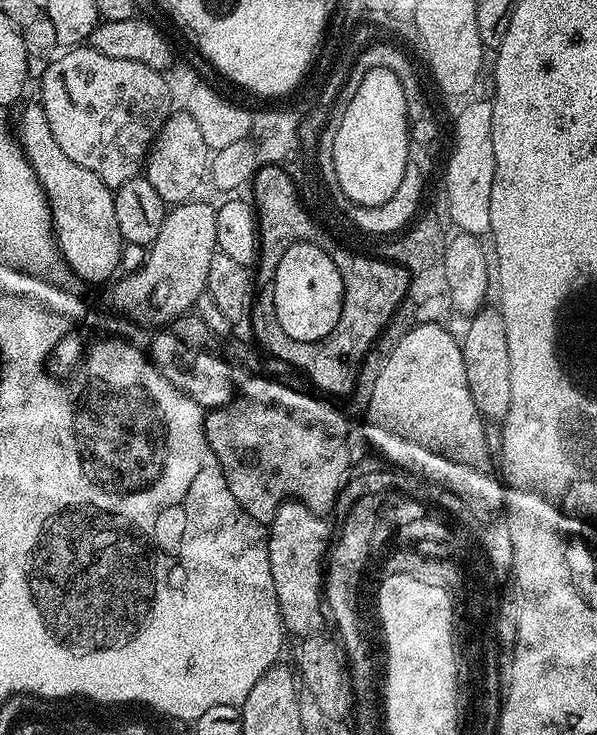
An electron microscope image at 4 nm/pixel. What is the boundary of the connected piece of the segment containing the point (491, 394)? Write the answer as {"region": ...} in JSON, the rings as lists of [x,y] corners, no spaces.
{"region":[[[484,306],[471,317],[470,330],[460,341],[462,362],[466,366],[466,386],[470,386],[470,398],[485,421],[503,422],[510,410],[510,349],[506,347],[506,326],[496,306]]]}

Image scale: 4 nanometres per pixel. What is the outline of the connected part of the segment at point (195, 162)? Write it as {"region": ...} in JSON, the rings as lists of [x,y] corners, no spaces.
{"region":[[[176,110],[169,115],[168,121],[160,128],[160,133],[152,141],[152,146],[148,150],[146,157],[146,177],[154,190],[158,192],[158,197],[164,200],[168,206],[187,203],[194,197],[195,191],[200,184],[205,183],[210,172],[210,150],[206,146],[206,138],[202,138],[202,129],[198,127],[198,122],[190,118],[187,110]]]}

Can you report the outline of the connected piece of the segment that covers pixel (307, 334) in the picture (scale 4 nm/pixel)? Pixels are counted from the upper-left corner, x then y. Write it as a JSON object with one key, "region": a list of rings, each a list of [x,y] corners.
{"region":[[[309,240],[298,242],[298,246],[287,254],[282,256],[282,262],[278,262],[280,276],[273,288],[278,326],[282,326],[290,338],[303,344],[315,345],[327,341],[344,312],[344,283],[340,268],[334,266],[334,258],[330,258],[326,249]]]}

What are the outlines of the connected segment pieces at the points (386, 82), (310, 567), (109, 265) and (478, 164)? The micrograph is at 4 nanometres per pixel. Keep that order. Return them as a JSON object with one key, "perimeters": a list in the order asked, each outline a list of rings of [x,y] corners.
{"perimeters":[[[[374,69],[348,97],[338,117],[334,139],[334,169],[346,198],[362,207],[381,206],[393,197],[408,160],[409,126],[406,94],[397,74]]],[[[286,500],[282,506],[278,506],[275,518],[270,521],[266,528],[266,535],[268,538],[268,553],[270,554],[270,574],[274,574],[274,590],[276,591],[276,597],[278,598],[278,606],[280,607],[280,618],[284,622],[285,629],[289,633],[292,632],[296,635],[296,638],[303,638],[305,636],[314,636],[321,631],[320,628],[324,624],[324,618],[326,622],[326,605],[325,605],[325,569],[326,569],[326,557],[330,551],[330,535],[327,532],[328,521],[321,513],[312,512],[306,507],[300,500]]],[[[38,102],[26,105],[21,110],[20,117],[15,117],[14,135],[46,194],[48,205],[52,211],[52,230],[56,234],[56,245],[59,246],[62,258],[68,263],[73,277],[77,281],[89,280],[92,284],[100,284],[103,280],[108,279],[111,281],[120,268],[120,255],[125,245],[115,214],[113,189],[108,188],[106,182],[102,182],[102,178],[98,178],[98,174],[94,174],[94,170],[86,170],[86,166],[78,166],[78,162],[72,161],[58,147],[58,141],[50,131],[50,122],[46,122],[46,110]]],[[[473,99],[473,104],[468,104],[456,116],[456,144],[451,145],[452,157],[450,158],[450,171],[448,172],[448,192],[450,193],[450,218],[453,225],[460,232],[468,232],[470,235],[484,238],[492,231],[490,226],[490,190],[494,186],[494,142],[492,141],[492,102],[491,100]]]]}

